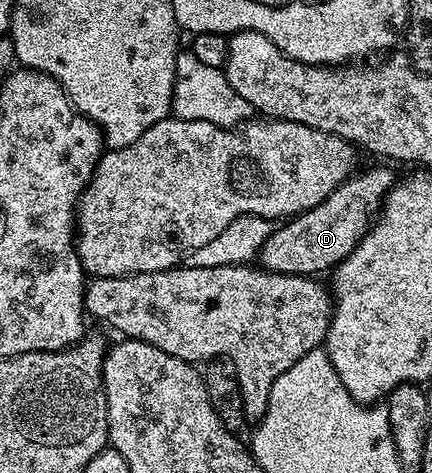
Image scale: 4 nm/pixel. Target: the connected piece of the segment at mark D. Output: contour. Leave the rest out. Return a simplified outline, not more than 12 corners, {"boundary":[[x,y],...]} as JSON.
{"boundary":[[389,168],[345,180],[274,227],[266,272],[316,277],[353,253],[395,183]]}

